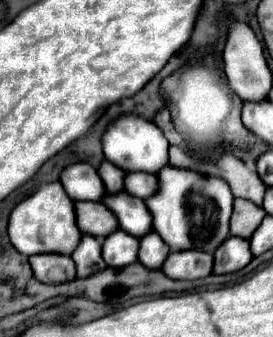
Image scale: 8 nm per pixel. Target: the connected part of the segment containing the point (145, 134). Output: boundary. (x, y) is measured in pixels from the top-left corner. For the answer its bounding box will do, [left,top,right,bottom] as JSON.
[103,116,169,174]

